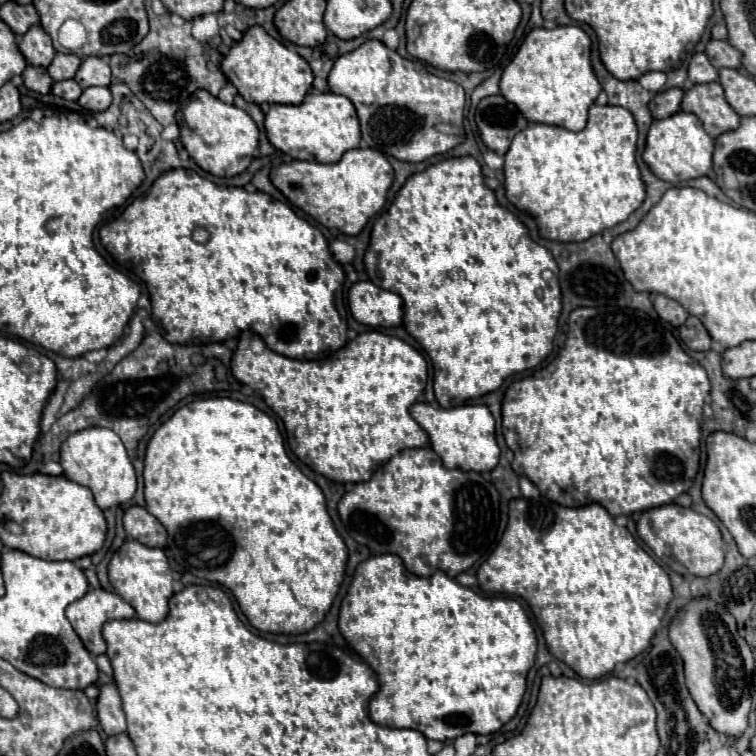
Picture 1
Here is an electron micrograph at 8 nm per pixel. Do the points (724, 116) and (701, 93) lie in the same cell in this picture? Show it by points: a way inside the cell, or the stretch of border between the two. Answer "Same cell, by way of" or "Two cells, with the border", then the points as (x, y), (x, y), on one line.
Same cell, by way of (723, 108), (713, 104)

